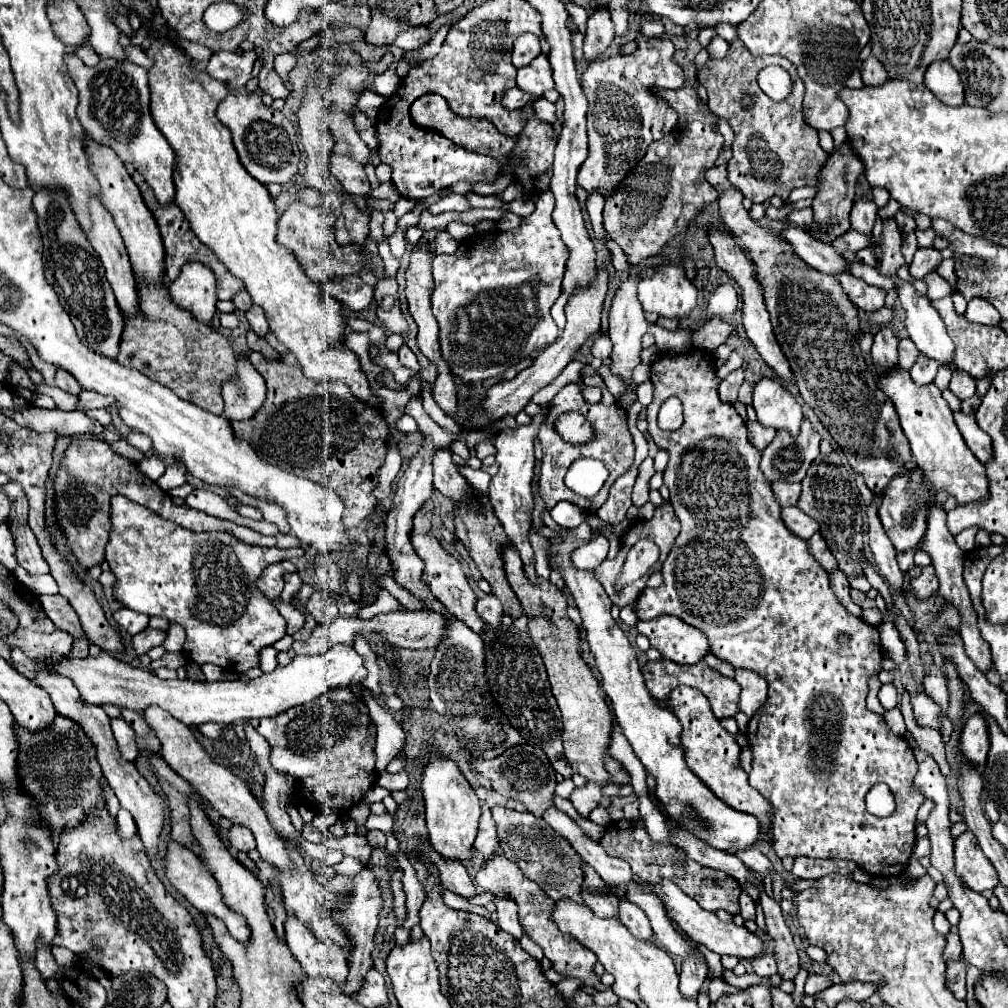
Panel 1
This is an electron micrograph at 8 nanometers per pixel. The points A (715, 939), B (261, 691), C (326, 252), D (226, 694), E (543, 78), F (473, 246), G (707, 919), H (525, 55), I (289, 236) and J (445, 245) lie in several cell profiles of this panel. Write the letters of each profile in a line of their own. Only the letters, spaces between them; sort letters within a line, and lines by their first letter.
A G
B D
C I
E
F
H
J

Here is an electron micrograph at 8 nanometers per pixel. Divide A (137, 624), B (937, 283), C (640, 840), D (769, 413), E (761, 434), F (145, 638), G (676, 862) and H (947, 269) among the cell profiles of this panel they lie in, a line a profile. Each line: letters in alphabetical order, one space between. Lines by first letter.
A
B
C G
D
E
F
H

